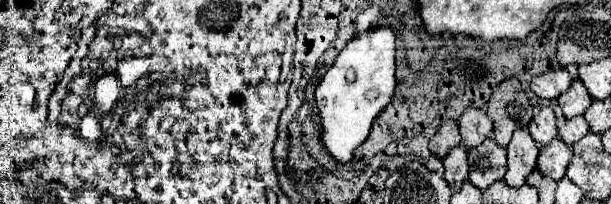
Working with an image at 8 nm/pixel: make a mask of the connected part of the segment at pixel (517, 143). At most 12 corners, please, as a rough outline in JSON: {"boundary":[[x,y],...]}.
{"boundary":[[526,128],[514,132],[504,182],[518,188],[536,168],[538,146]]}

